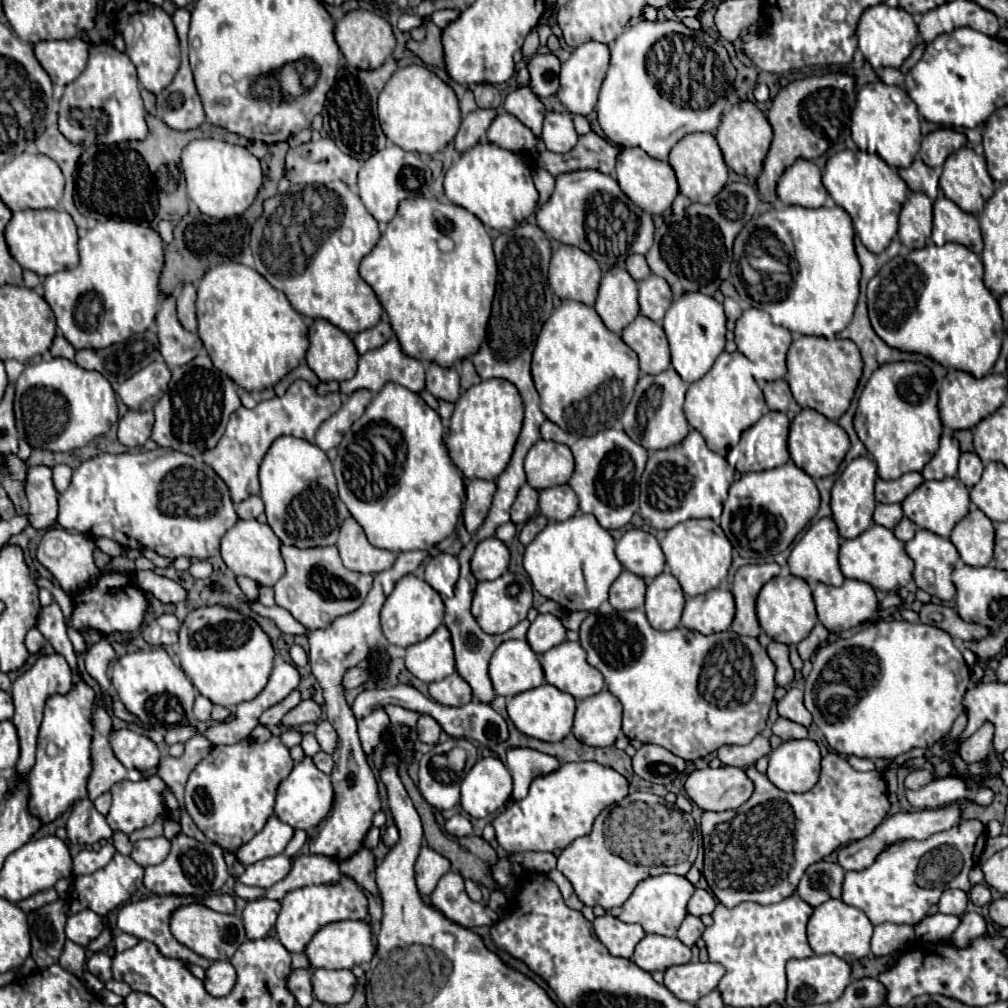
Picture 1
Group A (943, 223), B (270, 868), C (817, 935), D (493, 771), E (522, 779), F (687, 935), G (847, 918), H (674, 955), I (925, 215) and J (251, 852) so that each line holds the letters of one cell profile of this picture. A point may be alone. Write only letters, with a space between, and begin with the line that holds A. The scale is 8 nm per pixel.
A
B
C G
D
E
F
H
I
J

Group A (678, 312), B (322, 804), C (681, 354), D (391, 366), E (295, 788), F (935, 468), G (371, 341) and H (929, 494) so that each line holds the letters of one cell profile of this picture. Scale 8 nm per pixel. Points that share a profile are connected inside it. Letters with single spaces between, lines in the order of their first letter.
A C
B E
D
F
G
H

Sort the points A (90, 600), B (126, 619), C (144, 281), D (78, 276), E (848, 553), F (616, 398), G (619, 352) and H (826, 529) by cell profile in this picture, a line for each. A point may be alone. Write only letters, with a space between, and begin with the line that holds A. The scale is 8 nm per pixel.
A B
C D
E
F G
H

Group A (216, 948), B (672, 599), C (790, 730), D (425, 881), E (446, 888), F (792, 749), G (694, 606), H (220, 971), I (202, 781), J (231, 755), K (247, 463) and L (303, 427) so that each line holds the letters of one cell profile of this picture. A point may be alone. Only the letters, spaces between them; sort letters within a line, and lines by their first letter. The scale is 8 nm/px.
A
B
C
D
E
F
G
H
I J
K L

